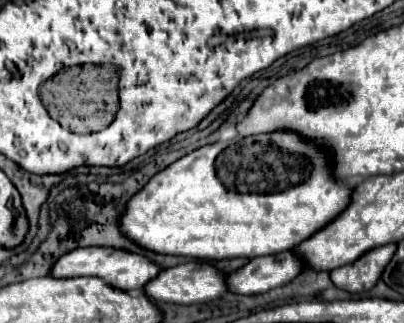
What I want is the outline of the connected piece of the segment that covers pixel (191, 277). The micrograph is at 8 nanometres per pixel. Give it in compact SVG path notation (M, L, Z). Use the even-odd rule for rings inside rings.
M183 263L171 269L163 269L155 279L151 279L145 287L143 293L155 301L155 303L177 303L177 305L193 305L193 303L203 303L221 297L227 291L225 287L225 275L219 273L215 267L209 263Z

